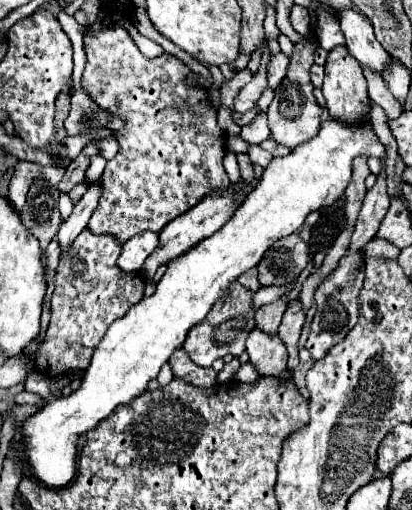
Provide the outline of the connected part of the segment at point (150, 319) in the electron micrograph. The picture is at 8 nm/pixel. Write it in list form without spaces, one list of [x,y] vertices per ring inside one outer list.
[[[369,115],[363,117],[361,121],[355,121],[355,123],[329,119],[327,123],[321,125],[321,131],[313,141],[307,141],[307,143],[295,147],[287,157],[273,159],[265,167],[265,173],[263,173],[261,181],[257,183],[257,187],[247,195],[245,205],[235,211],[235,215],[223,225],[223,229],[219,229],[215,235],[203,239],[201,243],[197,243],[195,247],[185,251],[183,255],[175,257],[169,263],[167,273],[157,283],[155,293],[151,297],[143,297],[135,307],[129,309],[129,313],[125,317],[117,319],[107,329],[103,341],[97,345],[97,349],[93,353],[91,365],[87,367],[87,371],[83,375],[83,385],[77,391],[73,391],[69,397],[53,399],[49,395],[47,379],[41,373],[31,373],[27,377],[27,381],[25,381],[25,389],[33,391],[33,393],[39,393],[47,401],[43,405],[43,409],[39,409],[33,417],[23,421],[23,427],[21,427],[21,431],[25,435],[23,437],[25,461],[31,465],[33,477],[37,477],[41,483],[45,483],[51,489],[59,489],[59,487],[67,485],[75,477],[75,471],[77,471],[75,459],[77,459],[77,439],[79,439],[79,435],[93,429],[101,419],[111,415],[111,411],[117,405],[129,403],[133,397],[143,393],[145,387],[149,385],[149,381],[155,379],[157,373],[161,371],[161,367],[169,361],[173,349],[181,347],[185,343],[187,333],[191,331],[191,327],[195,327],[195,325],[199,325],[199,323],[203,323],[207,319],[211,307],[221,297],[227,295],[229,285],[233,281],[237,281],[239,275],[243,275],[245,271],[257,267],[259,261],[263,259],[265,251],[277,239],[299,231],[311,211],[333,205],[345,193],[345,189],[347,189],[347,185],[351,181],[351,175],[353,175],[353,159],[355,157],[359,157],[359,155],[381,157],[383,153],[385,153],[385,147],[381,145],[379,137],[375,135]]]

